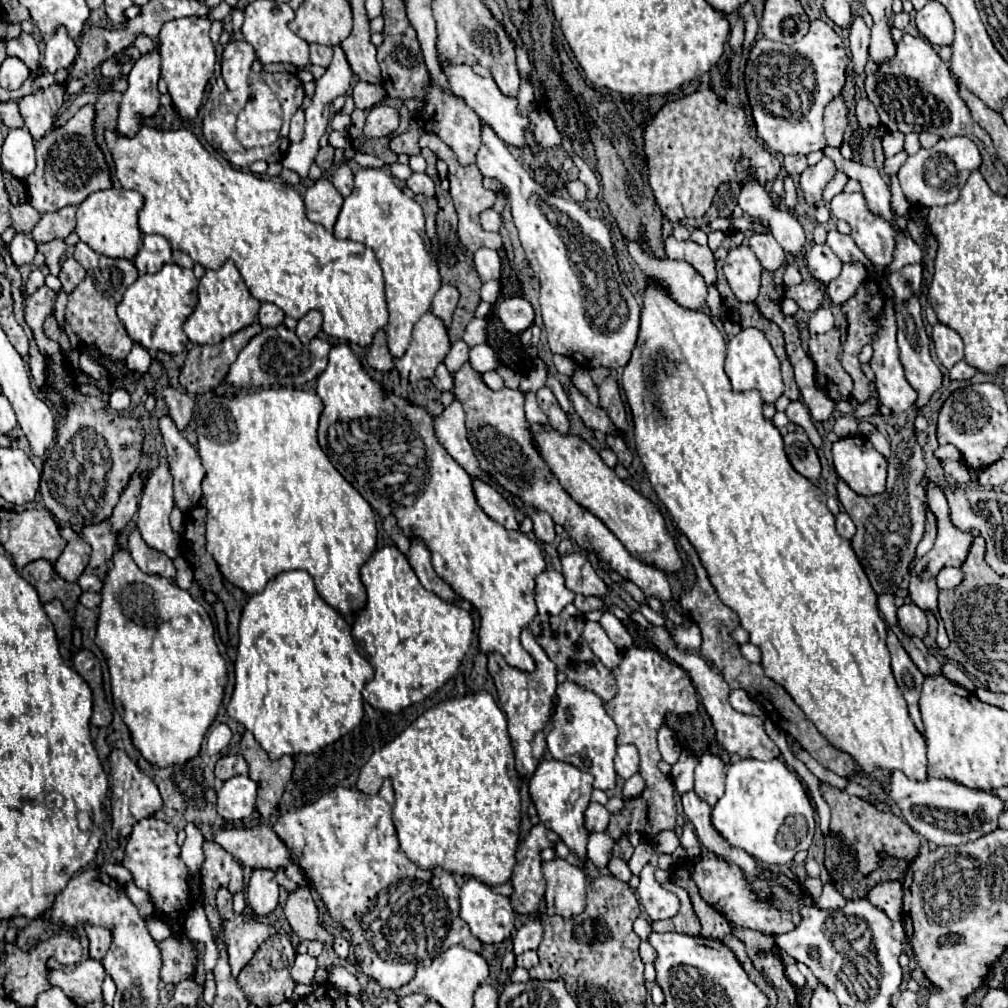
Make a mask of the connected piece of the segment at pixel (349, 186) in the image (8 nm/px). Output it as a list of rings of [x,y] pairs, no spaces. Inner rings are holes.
[[[341,164],[333,172],[333,186],[341,192],[343,198],[347,198],[353,190],[353,170],[347,164]]]

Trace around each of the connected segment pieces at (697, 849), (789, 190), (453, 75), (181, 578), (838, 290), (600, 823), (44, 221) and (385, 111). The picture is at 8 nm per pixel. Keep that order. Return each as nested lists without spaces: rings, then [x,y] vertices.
[[[687,824],[683,828],[683,836],[681,836],[681,846],[687,850],[689,856],[699,856],[701,854],[701,844],[697,840],[697,834],[693,832],[691,824]]]
[[[787,176],[785,178],[785,192],[781,194],[781,204],[785,206],[785,208],[789,208],[789,210],[793,210],[795,208],[795,204],[797,204],[797,192],[795,192],[795,184],[793,184],[793,180]]]
[[[449,60],[441,62],[441,70],[443,70],[443,74],[447,76],[449,88],[453,90],[453,94],[459,96],[459,98],[481,118],[483,124],[491,126],[503,142],[507,142],[507,144],[511,144],[511,146],[517,146],[517,148],[523,148],[525,152],[535,152],[535,150],[537,150],[535,136],[525,130],[525,128],[529,126],[527,116],[521,116],[521,114],[517,112],[517,100],[503,96],[493,78],[481,78],[481,76],[477,76],[477,74],[471,70],[471,66],[467,66],[467,64],[453,64],[453,62],[449,62]]]
[[[175,558],[173,564],[175,564],[175,568],[177,568],[177,586],[179,586],[179,588],[189,588],[189,586],[191,586],[191,580],[193,580],[193,570],[191,570],[191,566],[189,566],[183,558]]]
[[[843,264],[841,274],[827,284],[829,298],[841,306],[845,300],[855,296],[861,282],[867,278],[867,270],[863,264]]]
[[[591,802],[587,806],[587,810],[585,810],[585,830],[589,834],[593,834],[593,832],[605,832],[605,828],[609,824],[609,816],[611,814],[607,812],[605,806],[601,806],[597,802]]]
[[[65,206],[57,212],[43,214],[43,218],[33,228],[35,242],[49,242],[55,238],[67,238],[75,230],[75,210],[77,206]]]
[[[378,104],[369,110],[363,132],[365,136],[371,136],[371,138],[389,136],[397,130],[399,121],[399,113],[395,108]]]

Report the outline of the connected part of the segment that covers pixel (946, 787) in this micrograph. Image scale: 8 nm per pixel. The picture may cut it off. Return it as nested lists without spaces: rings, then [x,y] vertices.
[[[891,772],[887,780],[887,798],[891,798],[905,822],[925,836],[929,842],[937,846],[957,846],[965,844],[971,840],[981,838],[987,832],[993,832],[997,826],[999,814],[1005,810],[1003,802],[987,794],[983,790],[971,790],[967,786],[961,786],[951,780],[937,780],[937,778],[927,778],[923,782],[909,780],[903,772]]]

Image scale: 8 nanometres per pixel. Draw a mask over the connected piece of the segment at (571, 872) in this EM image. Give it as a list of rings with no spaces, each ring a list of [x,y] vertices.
[[[563,858],[543,862],[543,874],[547,882],[545,902],[547,914],[575,916],[585,910],[585,872],[577,866],[567,864]]]

